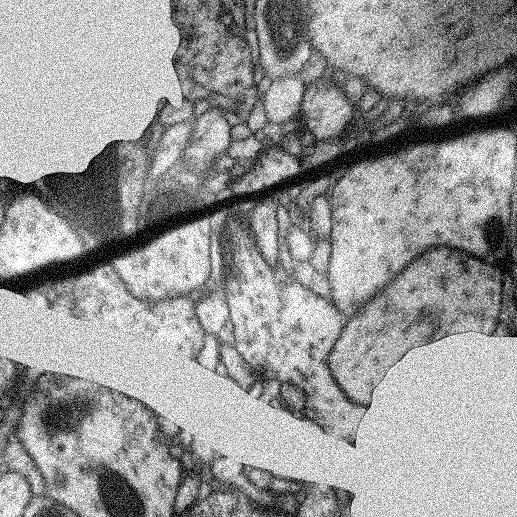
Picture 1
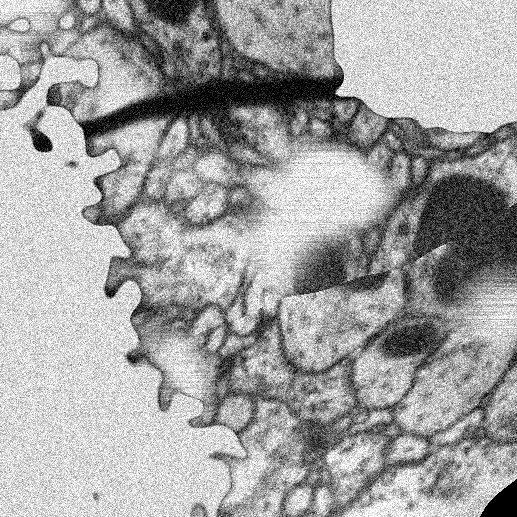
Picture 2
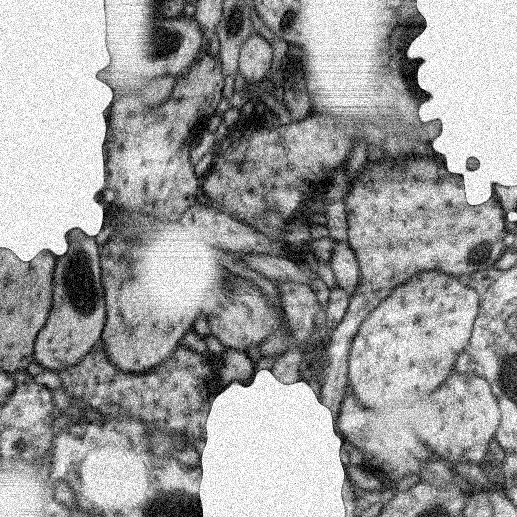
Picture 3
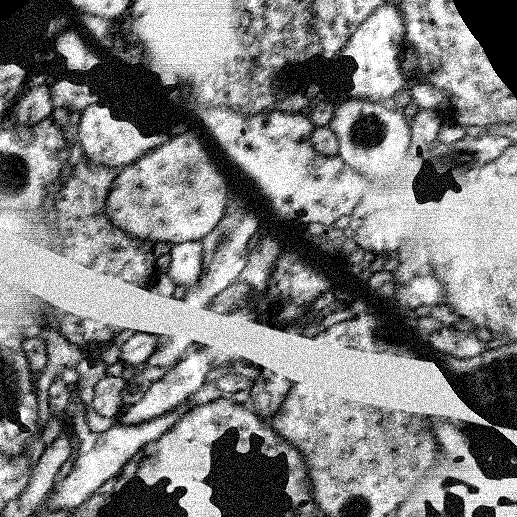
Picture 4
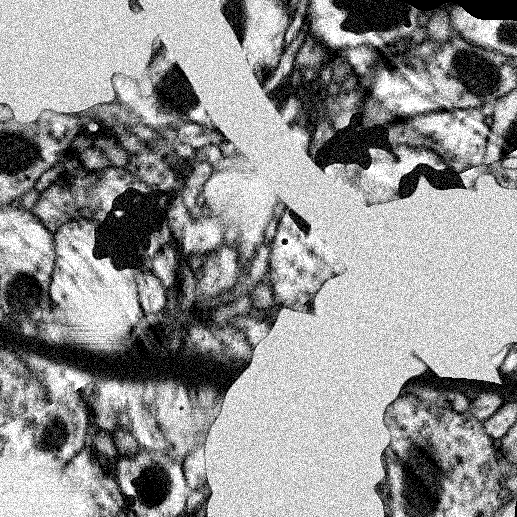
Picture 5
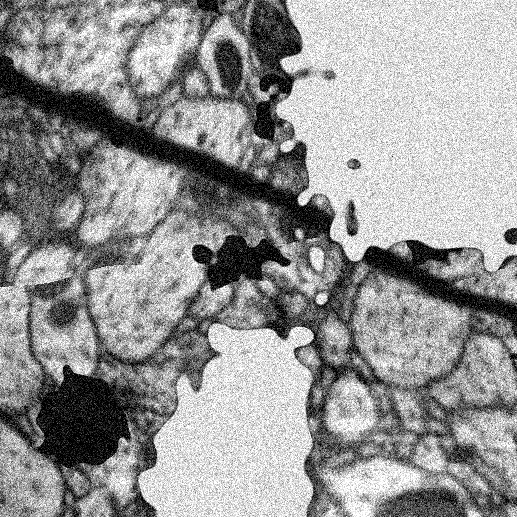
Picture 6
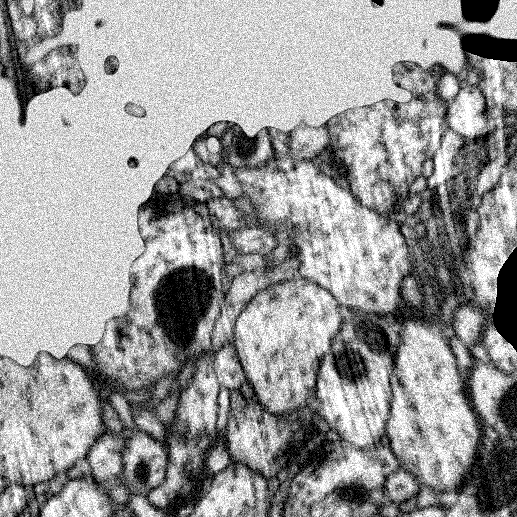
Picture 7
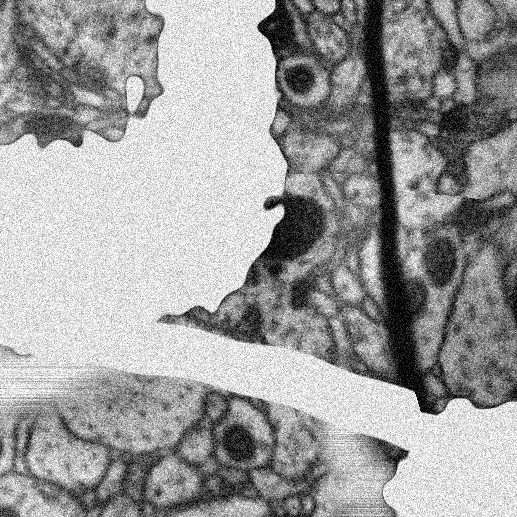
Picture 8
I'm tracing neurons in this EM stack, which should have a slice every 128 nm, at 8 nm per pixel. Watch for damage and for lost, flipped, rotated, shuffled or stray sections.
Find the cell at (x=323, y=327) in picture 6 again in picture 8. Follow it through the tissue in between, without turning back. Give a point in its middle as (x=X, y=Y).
(x=198, y=447)

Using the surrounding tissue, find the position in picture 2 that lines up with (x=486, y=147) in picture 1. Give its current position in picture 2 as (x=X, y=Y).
(x=113, y=37)

